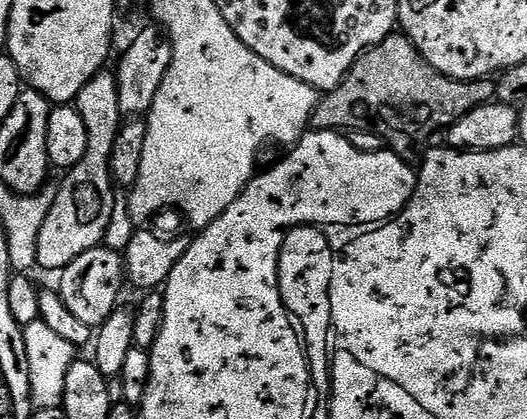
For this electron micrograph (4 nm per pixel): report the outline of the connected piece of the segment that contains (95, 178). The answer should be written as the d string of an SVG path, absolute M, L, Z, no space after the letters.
M101 70L97 76L90 78L90 82L86 82L76 96L74 107L86 122L86 134L90 134L90 142L86 142L86 158L65 175L68 177L61 182L60 189L55 189L50 214L46 214L46 222L42 222L36 243L37 265L53 274L70 266L74 258L82 258L86 250L101 247L105 243L104 235L112 224L112 215L116 212L117 189L108 167L114 138L118 138L122 123L115 71Z

